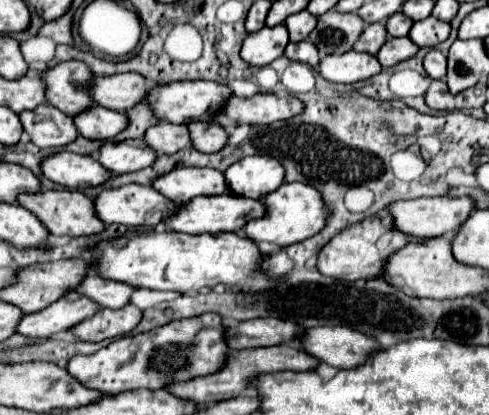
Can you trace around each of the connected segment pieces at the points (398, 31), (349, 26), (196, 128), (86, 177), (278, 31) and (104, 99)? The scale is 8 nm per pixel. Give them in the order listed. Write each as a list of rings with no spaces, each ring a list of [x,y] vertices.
[[[397,12],[395,16],[391,16],[391,18],[387,20],[385,28],[387,28],[387,32],[389,32],[391,36],[407,36],[411,24],[413,24],[411,18],[407,18],[407,16],[403,16],[401,12]]]
[[[325,12],[317,18],[315,32],[307,36],[311,44],[319,48],[319,56],[327,54],[343,54],[349,52],[363,32],[363,20],[357,14],[341,14],[341,12]]]
[[[213,120],[191,122],[189,132],[191,132],[191,146],[199,152],[219,152],[227,140],[225,130]]]
[[[57,152],[43,160],[41,172],[45,178],[67,188],[85,188],[103,184],[111,172],[105,170],[93,156],[73,152]]]
[[[283,24],[273,26],[273,28],[261,28],[259,32],[247,34],[243,48],[241,48],[241,58],[251,64],[251,66],[267,66],[275,58],[279,58],[289,42],[287,28]]]
[[[135,72],[113,76],[95,74],[95,88],[91,88],[91,96],[95,96],[95,104],[101,104],[103,108],[125,112],[143,102],[147,90],[145,78]]]

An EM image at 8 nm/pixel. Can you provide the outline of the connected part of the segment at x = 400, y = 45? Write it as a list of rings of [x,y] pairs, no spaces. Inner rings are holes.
[[[389,38],[383,48],[377,52],[377,60],[383,68],[395,66],[411,56],[415,56],[419,46],[415,46],[409,38]]]

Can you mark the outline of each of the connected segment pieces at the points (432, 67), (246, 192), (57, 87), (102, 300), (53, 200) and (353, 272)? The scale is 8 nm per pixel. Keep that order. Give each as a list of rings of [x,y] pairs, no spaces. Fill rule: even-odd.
[[[433,48],[433,50],[425,56],[423,66],[425,66],[425,72],[429,74],[429,78],[445,78],[447,60],[445,60],[445,56],[443,56],[439,50]]]
[[[247,156],[231,164],[225,172],[227,188],[237,196],[263,198],[283,184],[283,166],[271,156]]]
[[[59,62],[57,66],[39,72],[39,78],[47,88],[47,104],[59,108],[61,112],[75,116],[93,106],[89,94],[77,88],[77,84],[87,84],[91,80],[91,70],[85,62]]]
[[[89,274],[85,280],[81,280],[73,292],[93,300],[97,306],[105,308],[123,308],[129,302],[129,296],[133,292],[131,286],[111,282],[111,280],[101,280],[95,274]]]
[[[41,190],[33,194],[19,194],[17,202],[29,212],[33,212],[41,220],[41,224],[45,224],[49,234],[89,236],[89,234],[97,234],[103,230],[103,222],[95,214],[93,200],[75,190]]]
[[[387,214],[375,216],[373,220],[363,220],[359,224],[353,224],[351,228],[345,228],[343,232],[339,232],[335,238],[331,238],[317,256],[317,270],[323,276],[331,276],[331,278],[343,278],[343,280],[359,280],[359,278],[371,278],[371,276],[379,276],[383,272],[383,260],[403,248],[407,242],[411,240],[419,240],[413,236],[407,236],[403,232],[395,232],[395,228],[391,226],[391,218]]]

